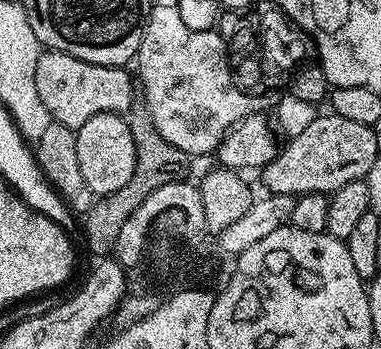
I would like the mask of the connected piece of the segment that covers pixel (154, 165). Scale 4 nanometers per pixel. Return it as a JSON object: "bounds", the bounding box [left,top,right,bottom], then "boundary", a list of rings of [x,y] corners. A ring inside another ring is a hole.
{"bounds":[82,100,190,256],"boundary":[[[143,100],[133,102],[126,117],[130,136],[134,136],[134,152],[136,153],[134,176],[130,176],[130,180],[126,180],[126,184],[122,184],[122,188],[118,188],[118,192],[110,192],[97,197],[82,218],[82,232],[84,228],[84,238],[88,241],[88,250],[92,254],[100,254],[96,256],[111,255],[116,249],[118,232],[122,232],[126,220],[130,220],[130,216],[134,216],[134,208],[138,208],[138,204],[142,204],[142,200],[146,200],[146,196],[150,196],[150,192],[158,192],[158,188],[162,188],[162,184],[181,181],[187,175],[184,173],[187,172],[188,162],[190,162],[189,155],[174,148],[174,144],[170,144],[170,140],[165,140],[162,132],[158,132],[158,128],[154,128],[154,120],[150,120],[150,108]]]}

